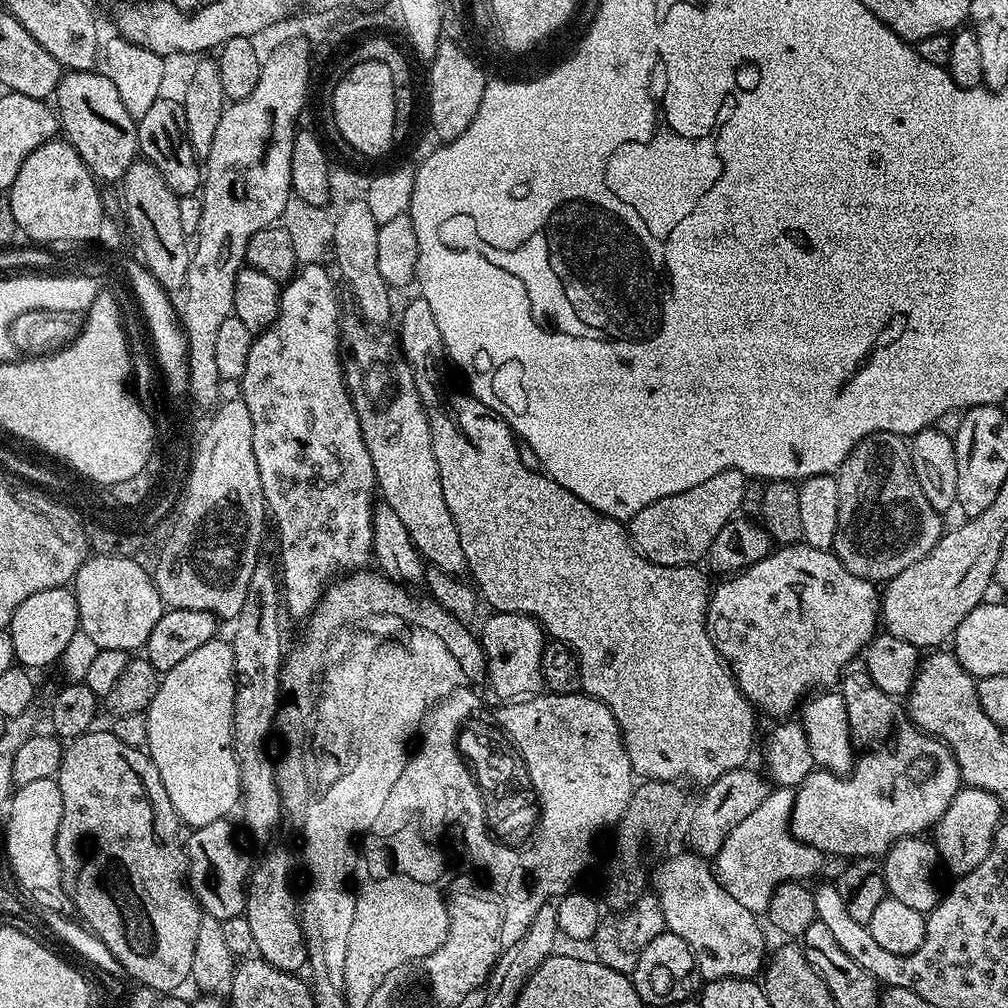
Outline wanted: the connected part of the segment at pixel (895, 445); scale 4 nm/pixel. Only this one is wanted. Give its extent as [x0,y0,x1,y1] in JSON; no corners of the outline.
[831,432,945,582]

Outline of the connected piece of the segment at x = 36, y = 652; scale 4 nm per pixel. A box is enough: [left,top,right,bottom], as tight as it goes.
[8,587,80,670]

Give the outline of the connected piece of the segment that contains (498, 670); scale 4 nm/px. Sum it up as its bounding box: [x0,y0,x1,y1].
[478,611,546,702]

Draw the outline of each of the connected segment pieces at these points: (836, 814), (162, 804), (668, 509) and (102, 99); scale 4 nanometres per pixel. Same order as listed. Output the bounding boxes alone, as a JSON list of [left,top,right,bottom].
[[792,659,962,858],[58,730,202,994],[628,468,748,568],[54,70,138,185]]

